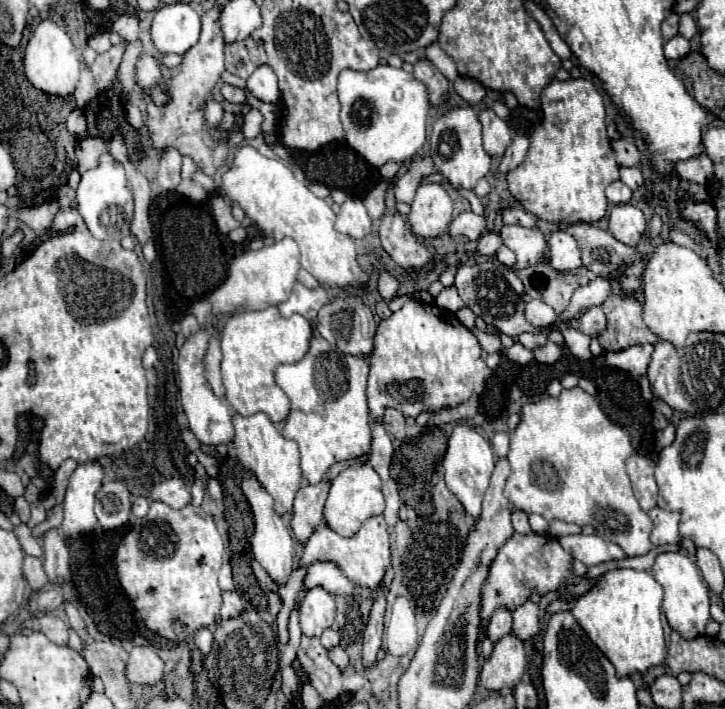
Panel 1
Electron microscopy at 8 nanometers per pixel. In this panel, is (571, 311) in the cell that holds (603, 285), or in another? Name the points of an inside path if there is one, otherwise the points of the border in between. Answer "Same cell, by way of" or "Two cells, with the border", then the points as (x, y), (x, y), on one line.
Same cell, by way of (585, 294)

